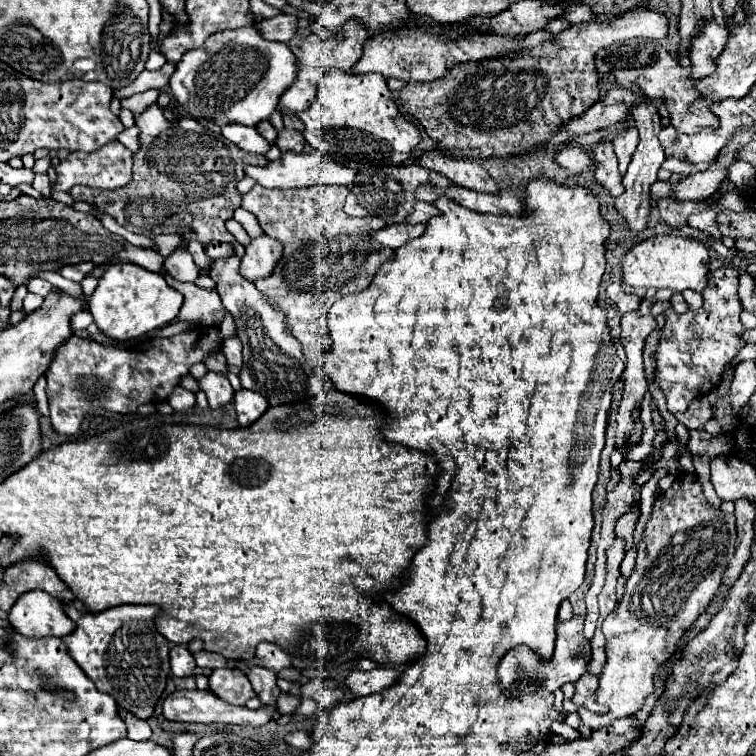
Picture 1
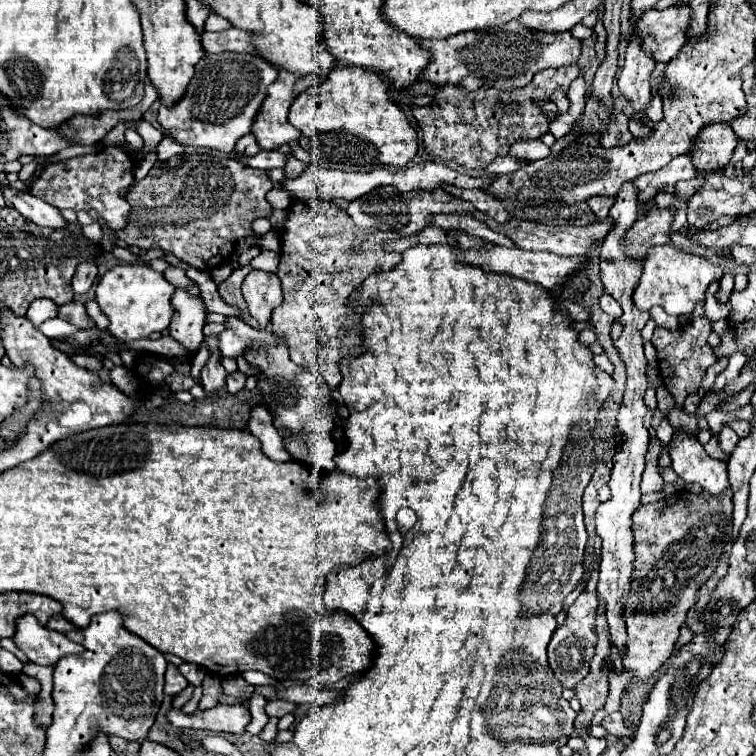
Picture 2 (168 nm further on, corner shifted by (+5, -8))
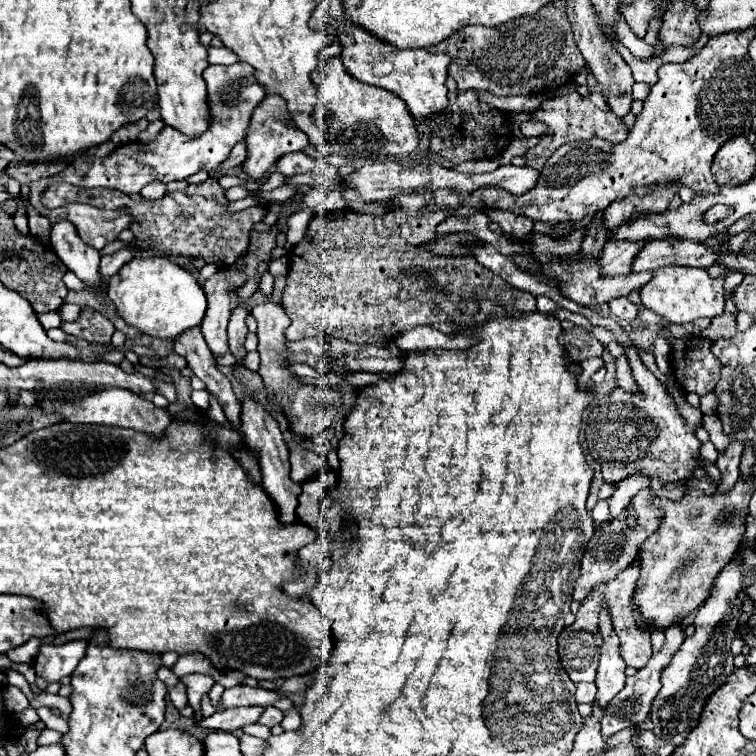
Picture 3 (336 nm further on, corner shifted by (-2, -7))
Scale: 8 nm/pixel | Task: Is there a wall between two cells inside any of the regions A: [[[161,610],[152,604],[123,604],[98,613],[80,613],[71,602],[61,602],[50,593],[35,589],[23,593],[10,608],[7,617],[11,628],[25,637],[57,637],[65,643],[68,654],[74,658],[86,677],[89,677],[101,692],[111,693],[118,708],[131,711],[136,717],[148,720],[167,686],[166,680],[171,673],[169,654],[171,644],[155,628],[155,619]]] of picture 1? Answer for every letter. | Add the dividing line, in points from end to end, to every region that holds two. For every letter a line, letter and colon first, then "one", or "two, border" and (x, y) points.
A: two, border (62, 603), (61, 609), (75, 626), (67, 634), (60, 637)

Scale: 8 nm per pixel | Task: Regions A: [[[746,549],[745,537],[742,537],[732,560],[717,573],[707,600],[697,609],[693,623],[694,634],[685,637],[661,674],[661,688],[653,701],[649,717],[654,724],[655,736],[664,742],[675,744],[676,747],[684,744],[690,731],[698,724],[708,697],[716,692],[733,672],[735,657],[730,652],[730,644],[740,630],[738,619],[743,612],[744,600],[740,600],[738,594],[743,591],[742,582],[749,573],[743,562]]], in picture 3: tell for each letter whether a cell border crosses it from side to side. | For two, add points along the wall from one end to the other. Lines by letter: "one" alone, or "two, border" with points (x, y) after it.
A: one

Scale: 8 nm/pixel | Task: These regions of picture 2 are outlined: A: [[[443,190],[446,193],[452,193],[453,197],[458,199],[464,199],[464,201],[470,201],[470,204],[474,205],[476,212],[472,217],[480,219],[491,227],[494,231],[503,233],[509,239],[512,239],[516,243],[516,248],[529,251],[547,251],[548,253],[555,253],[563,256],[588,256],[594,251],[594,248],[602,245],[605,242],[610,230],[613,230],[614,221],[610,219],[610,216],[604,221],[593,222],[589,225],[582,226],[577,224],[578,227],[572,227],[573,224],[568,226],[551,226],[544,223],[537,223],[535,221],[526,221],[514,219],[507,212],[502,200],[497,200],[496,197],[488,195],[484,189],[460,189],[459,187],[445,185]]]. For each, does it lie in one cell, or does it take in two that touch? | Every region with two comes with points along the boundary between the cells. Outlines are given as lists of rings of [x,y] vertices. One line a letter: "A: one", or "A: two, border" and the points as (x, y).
A: two, border (476, 212), (479, 211), (488, 215), (499, 224), (505, 224), (511, 217)

